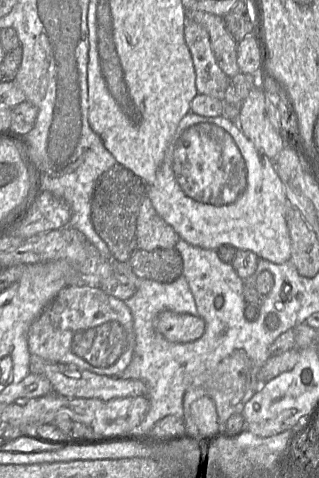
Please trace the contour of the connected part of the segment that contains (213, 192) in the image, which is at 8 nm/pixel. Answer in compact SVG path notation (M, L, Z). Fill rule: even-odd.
M189 111L181 119L166 147L164 158L156 172L155 181L152 185L147 186L147 197L150 199L157 214L174 229L179 239L193 246L210 250L216 250L223 245L231 246L237 250L253 252L259 259L267 260L274 264L283 264L290 259L291 240L286 224L288 201L273 162L255 148L253 143L243 134L239 126L223 116L204 117Z

